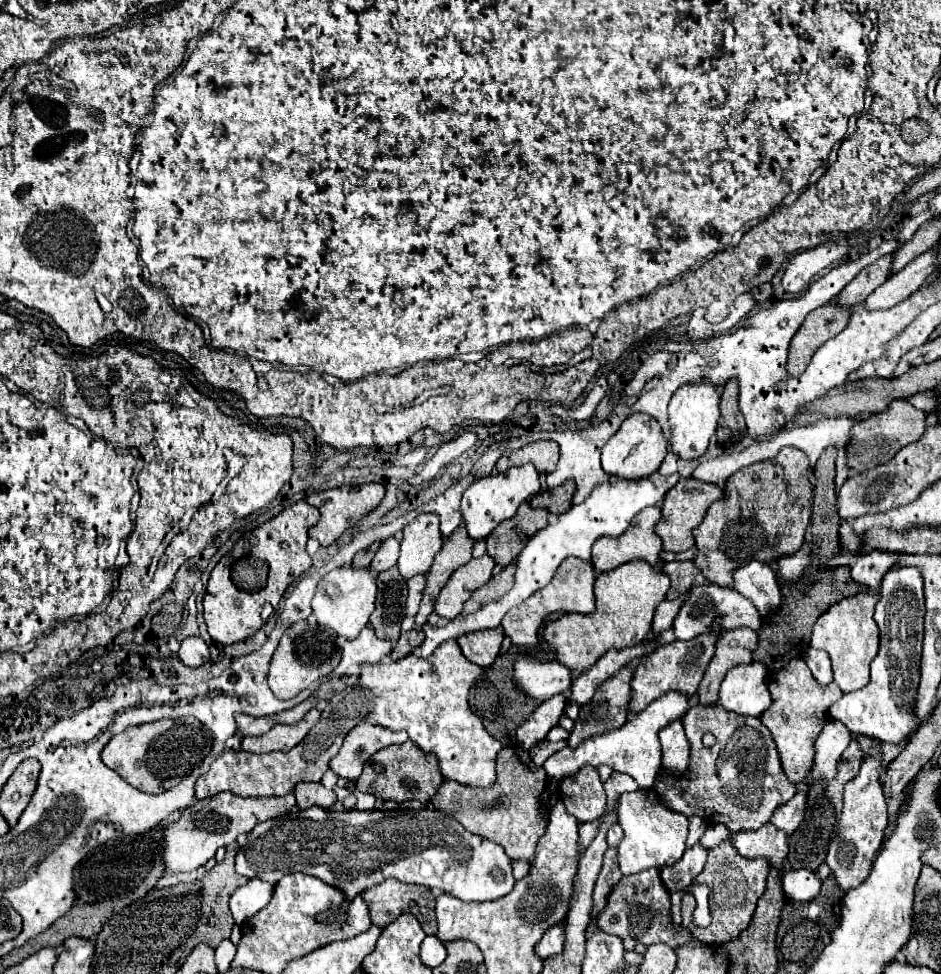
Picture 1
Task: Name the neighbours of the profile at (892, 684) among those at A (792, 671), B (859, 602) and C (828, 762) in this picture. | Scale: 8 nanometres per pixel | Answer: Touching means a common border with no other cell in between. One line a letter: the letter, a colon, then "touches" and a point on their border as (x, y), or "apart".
A: touches (832, 704)
B: touches (878, 646)
C: touches (843, 724)

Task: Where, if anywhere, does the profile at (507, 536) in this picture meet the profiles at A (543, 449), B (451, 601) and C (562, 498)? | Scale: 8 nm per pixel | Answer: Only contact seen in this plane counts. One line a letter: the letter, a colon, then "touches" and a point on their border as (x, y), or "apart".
A: apart
B: touches (492, 558)
C: touches (537, 507)

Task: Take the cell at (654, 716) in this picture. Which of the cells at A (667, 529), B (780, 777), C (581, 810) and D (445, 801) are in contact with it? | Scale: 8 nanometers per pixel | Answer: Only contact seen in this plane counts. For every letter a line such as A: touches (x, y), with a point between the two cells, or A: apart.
A: apart
B: touches (686, 712)
C: touches (578, 772)
D: touches (545, 772)

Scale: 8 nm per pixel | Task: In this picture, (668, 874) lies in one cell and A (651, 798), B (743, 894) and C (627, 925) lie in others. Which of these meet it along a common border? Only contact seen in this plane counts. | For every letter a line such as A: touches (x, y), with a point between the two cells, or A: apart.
A: touches (675, 861)
B: touches (702, 868)
C: touches (663, 882)

